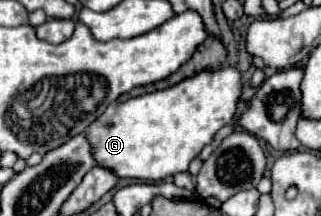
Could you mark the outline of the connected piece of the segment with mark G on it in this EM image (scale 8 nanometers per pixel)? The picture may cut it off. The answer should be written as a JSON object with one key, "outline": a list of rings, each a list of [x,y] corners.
{"outline":[[[223,67],[219,71],[201,71],[199,75],[183,79],[183,83],[163,91],[133,97],[123,103],[111,103],[105,113],[99,115],[99,119],[95,119],[85,131],[85,137],[91,145],[91,155],[99,167],[113,171],[121,179],[163,181],[165,177],[187,171],[189,163],[201,153],[207,143],[211,143],[215,131],[233,121],[237,101],[241,97],[241,85],[241,73],[235,67]]]}

